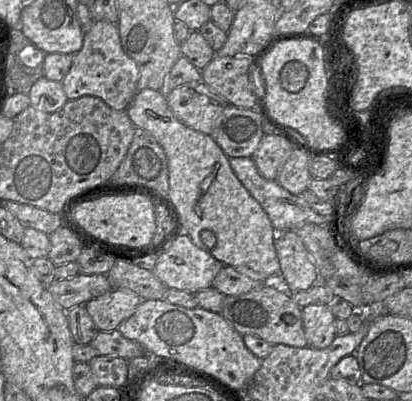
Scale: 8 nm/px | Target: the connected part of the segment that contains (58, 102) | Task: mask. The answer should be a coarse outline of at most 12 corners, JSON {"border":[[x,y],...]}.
{"border":[[44,76],[28,96],[32,107],[46,113],[68,101],[62,82]]}

